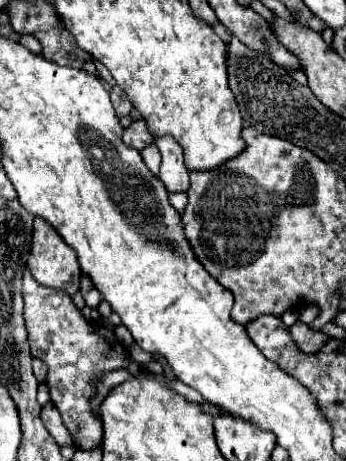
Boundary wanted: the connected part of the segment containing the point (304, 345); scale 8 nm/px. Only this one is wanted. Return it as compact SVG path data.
M295 322L291 328L291 336L295 338L295 342L299 342L299 348L305 354L315 354L321 350L321 346L327 342L327 336L321 330L313 330L311 324L305 322Z

